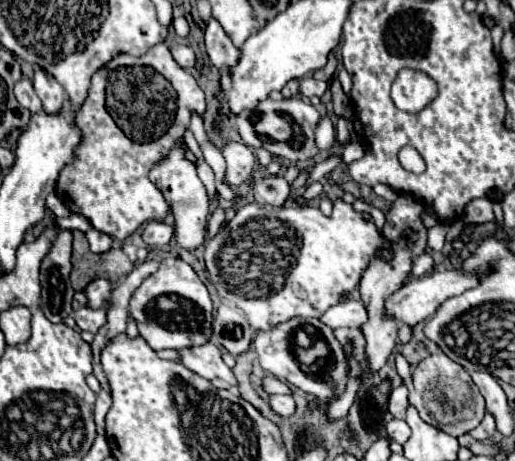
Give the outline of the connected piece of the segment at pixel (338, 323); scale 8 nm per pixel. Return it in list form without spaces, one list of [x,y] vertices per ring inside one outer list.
[[[343,301],[343,303],[337,303],[333,307],[329,307],[321,317],[319,317],[321,323],[329,325],[331,329],[337,329],[337,327],[359,327],[367,321],[367,311],[363,307],[361,301]]]

